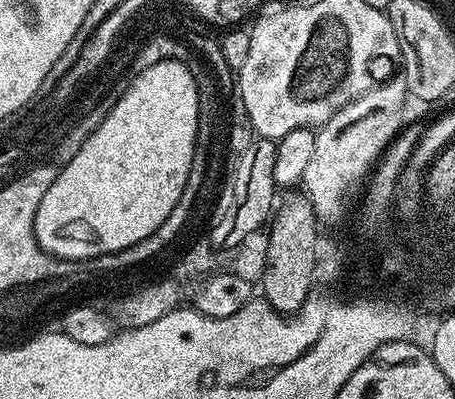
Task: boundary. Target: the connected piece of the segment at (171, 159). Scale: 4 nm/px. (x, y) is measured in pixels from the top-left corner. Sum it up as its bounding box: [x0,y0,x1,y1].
[34,60,198,262]

